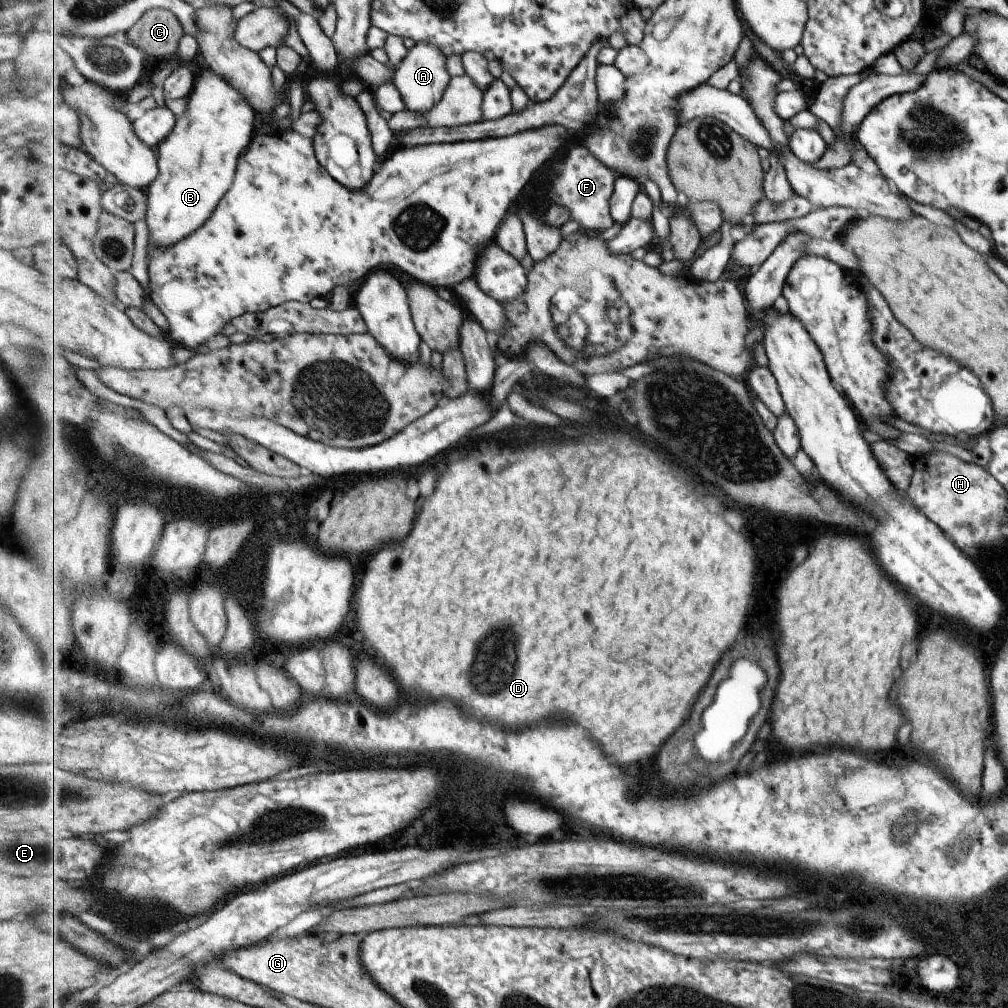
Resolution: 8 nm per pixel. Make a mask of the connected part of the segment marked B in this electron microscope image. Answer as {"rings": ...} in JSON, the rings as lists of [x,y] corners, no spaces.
{"rings":[[[215,70],[200,72],[186,102],[187,109],[177,119],[173,132],[156,149],[159,176],[147,189],[148,248],[169,248],[210,220],[233,186],[239,158],[250,148],[255,134],[255,108]]]}

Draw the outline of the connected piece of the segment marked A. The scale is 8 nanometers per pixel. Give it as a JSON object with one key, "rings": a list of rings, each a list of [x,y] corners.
{"rings":[[[417,42],[409,50],[407,58],[401,62],[401,66],[397,69],[394,80],[405,104],[407,104],[407,110],[411,110],[411,112],[415,110],[417,114],[427,114],[433,106],[437,106],[442,101],[453,78],[447,72],[446,60],[447,56],[435,44],[429,44],[429,42]]]}

